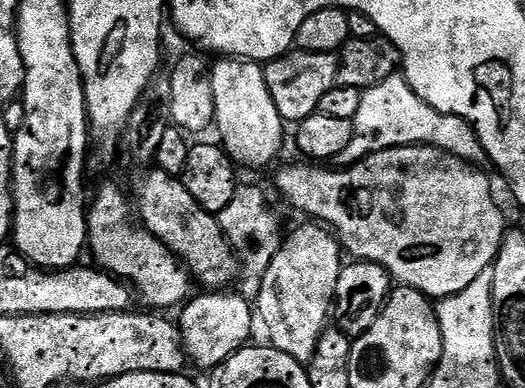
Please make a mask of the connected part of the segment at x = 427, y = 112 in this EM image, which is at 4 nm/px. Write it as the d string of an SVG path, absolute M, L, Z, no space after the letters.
M400 75L363 90L362 104L358 107L356 120L352 122L350 147L339 153L334 161L337 166L347 167L375 153L403 145L430 145L477 167L483 166L486 161L484 148L476 132L462 119L439 113L430 107Z

